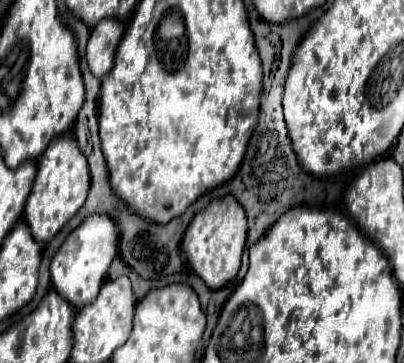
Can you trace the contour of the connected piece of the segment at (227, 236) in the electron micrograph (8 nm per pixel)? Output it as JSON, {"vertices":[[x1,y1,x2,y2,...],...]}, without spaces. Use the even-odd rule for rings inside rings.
{"vertices":[[224,197,224,199,214,199,204,211,200,211,192,219,182,239,182,251,192,271,210,289,222,289,240,271,240,257,244,251,244,243,246,243,244,209,240,207,240,203,236,203,236,199]]}

